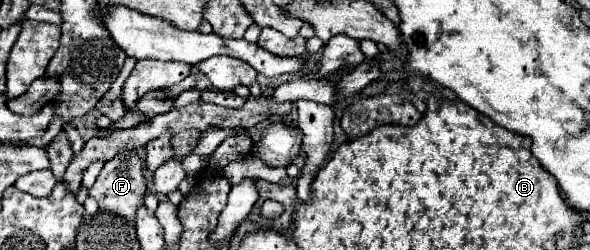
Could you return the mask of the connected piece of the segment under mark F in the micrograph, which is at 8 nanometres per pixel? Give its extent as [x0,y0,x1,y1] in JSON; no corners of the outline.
[89,149,147,221]

